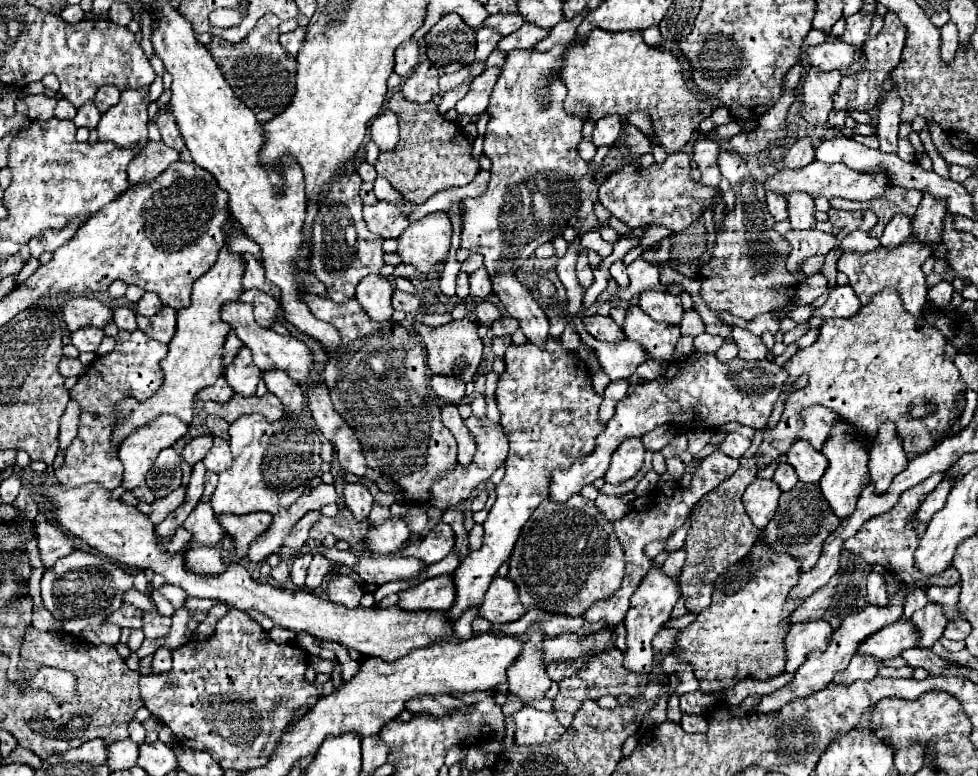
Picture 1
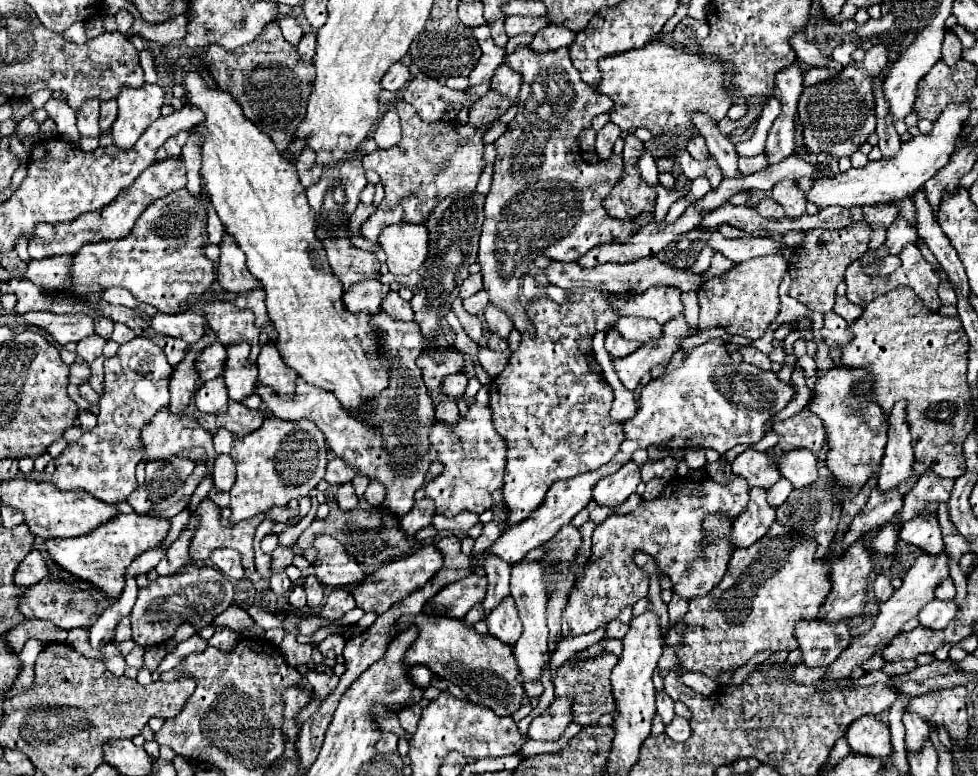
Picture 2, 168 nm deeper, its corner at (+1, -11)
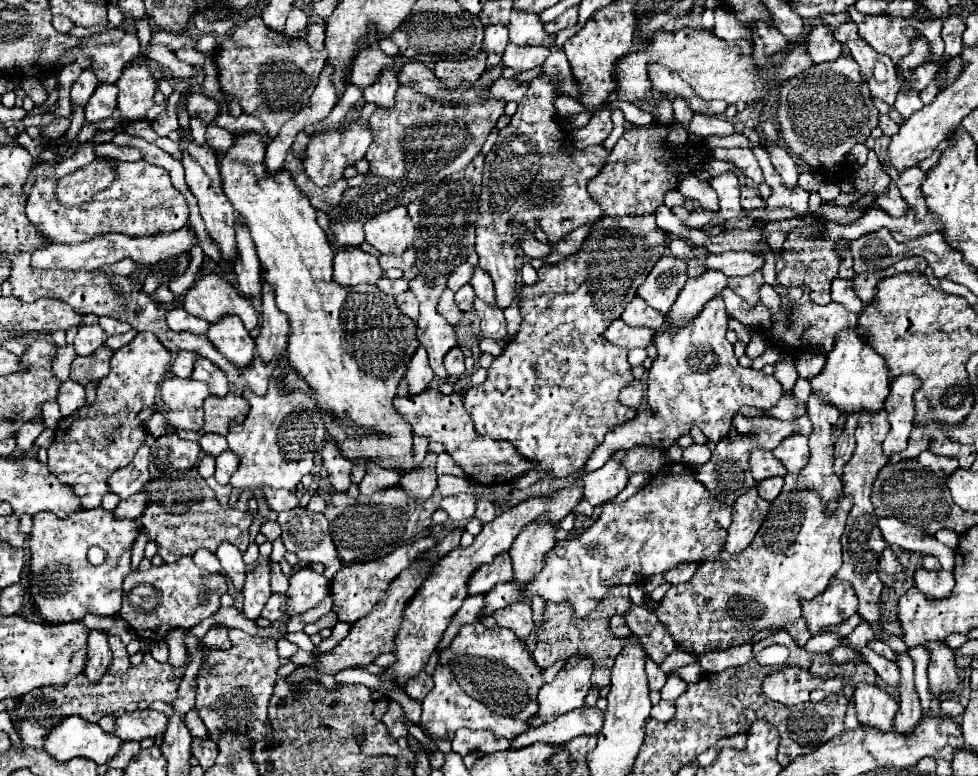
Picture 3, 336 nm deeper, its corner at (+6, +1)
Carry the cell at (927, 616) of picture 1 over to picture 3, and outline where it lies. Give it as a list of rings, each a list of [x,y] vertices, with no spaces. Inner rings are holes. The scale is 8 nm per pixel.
[[[920,568],[916,574],[914,574],[914,584],[916,588],[926,594],[928,598],[936,598],[936,600],[942,600],[946,598],[952,588],[954,588],[954,576],[952,572],[946,572],[946,570],[940,570],[940,572],[928,572],[924,568]]]

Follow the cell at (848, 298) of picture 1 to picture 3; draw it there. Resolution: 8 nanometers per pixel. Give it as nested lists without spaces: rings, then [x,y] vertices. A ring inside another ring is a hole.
[[[842,278],[832,280],[832,300],[846,306],[850,312],[856,312],[856,314],[860,314],[864,308],[862,300],[854,294],[850,286],[850,280],[842,280]]]

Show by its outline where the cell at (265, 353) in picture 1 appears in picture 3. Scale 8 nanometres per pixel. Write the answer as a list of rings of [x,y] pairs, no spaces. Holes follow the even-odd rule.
[[[206,274],[196,280],[196,284],[184,294],[184,310],[212,324],[226,314],[242,318],[248,330],[254,330],[259,323],[252,302],[240,296],[236,288],[218,274]]]

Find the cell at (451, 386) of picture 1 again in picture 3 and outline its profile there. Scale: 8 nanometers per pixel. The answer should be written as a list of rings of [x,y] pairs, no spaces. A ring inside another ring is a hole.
[[[454,346],[446,356],[444,356],[444,368],[448,370],[450,378],[460,378],[464,374],[464,354],[458,346]]]

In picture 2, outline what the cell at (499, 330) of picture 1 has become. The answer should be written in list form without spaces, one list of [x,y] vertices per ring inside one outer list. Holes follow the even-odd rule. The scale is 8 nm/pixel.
[[[489,302],[487,308],[483,310],[483,318],[485,318],[487,326],[489,326],[489,332],[493,332],[493,334],[497,334],[497,336],[505,336],[505,338],[509,336],[511,328],[513,328],[511,318],[509,318],[505,312],[501,312],[497,306],[493,306],[491,302]]]

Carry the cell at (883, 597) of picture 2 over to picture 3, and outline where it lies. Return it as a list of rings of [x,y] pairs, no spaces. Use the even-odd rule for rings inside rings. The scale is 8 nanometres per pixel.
[[[884,548],[882,558],[880,558],[880,564],[878,564],[878,570],[880,570],[880,572],[884,572],[884,574],[896,574],[896,572],[900,572],[900,570],[902,570],[902,566],[900,566],[898,558],[892,554],[892,550],[890,550],[890,548]]]

